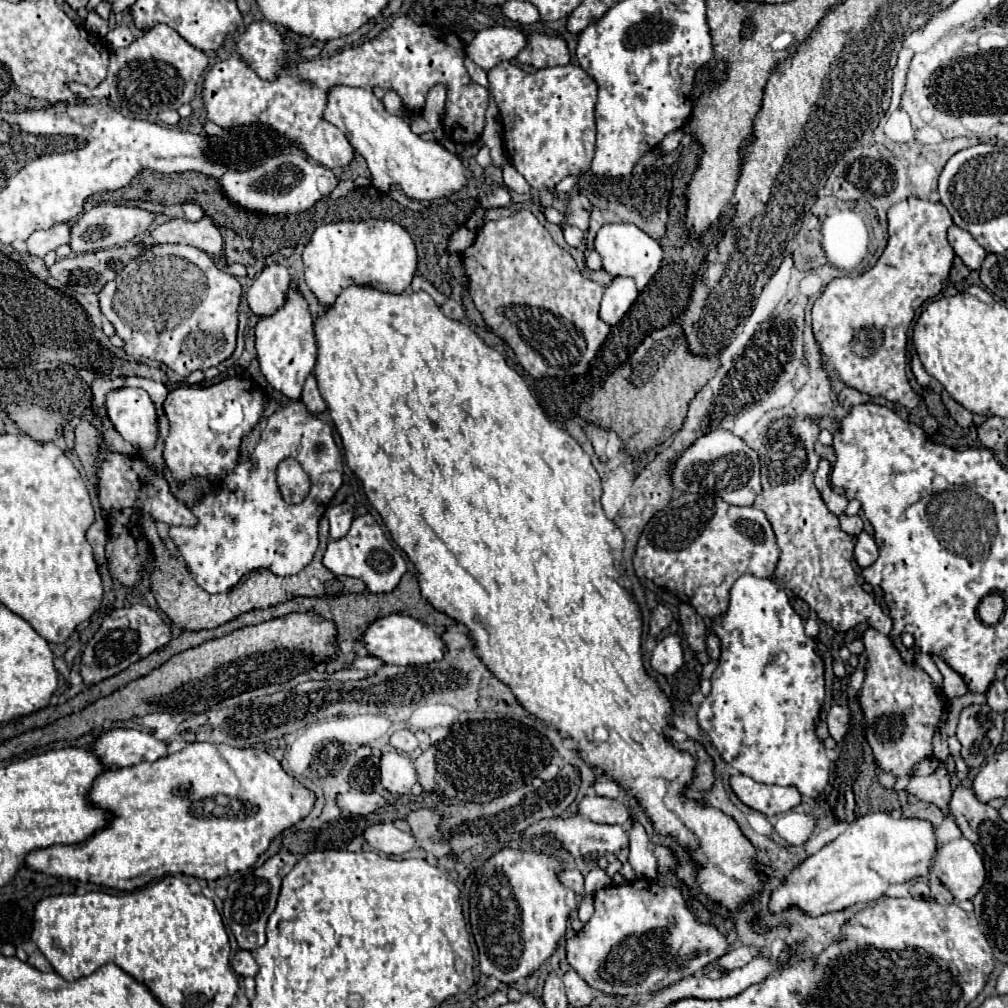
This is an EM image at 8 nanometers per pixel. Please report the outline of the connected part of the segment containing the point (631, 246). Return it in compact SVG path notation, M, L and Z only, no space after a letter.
M626 223L604 225L596 235L596 245L594 247L596 247L596 251L600 253L600 257L604 261L604 269L612 277L630 277L630 279L634 279L638 291L642 291L650 283L650 279L658 271L660 259L662 259L660 243L654 241L652 237L648 237L636 225L626 225Z

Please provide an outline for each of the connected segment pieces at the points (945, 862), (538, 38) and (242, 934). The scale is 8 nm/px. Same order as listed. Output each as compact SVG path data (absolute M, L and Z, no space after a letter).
M966 837L940 845L932 869L956 901L972 899L986 879L984 861Z
M534 33L528 37L526 47L518 55L520 63L532 65L536 69L554 67L554 65L568 65L570 63L570 49L564 39Z
M280 849L280 853L270 857L264 865L252 869L248 875L232 879L232 883L228 885L228 897L222 907L222 917L224 917L226 925L230 927L230 931L234 933L240 949L256 951L266 941L264 929L266 929L268 915L272 915L272 911L276 907L276 899L278 899L280 883L282 883L284 875L294 865L296 865L296 857L292 853L288 853L286 849Z

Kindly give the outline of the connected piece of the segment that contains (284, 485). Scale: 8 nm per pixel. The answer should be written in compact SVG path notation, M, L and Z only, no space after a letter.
M284 459L278 463L276 481L286 503L300 503L300 499L308 495L308 475L304 475L304 469L296 459Z

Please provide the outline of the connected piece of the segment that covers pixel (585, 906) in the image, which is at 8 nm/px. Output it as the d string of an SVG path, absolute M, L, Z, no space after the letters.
M584 895L580 907L578 907L578 913L580 913L580 921L586 923L590 917L592 917L592 911L594 911L594 903L592 903L592 895Z

